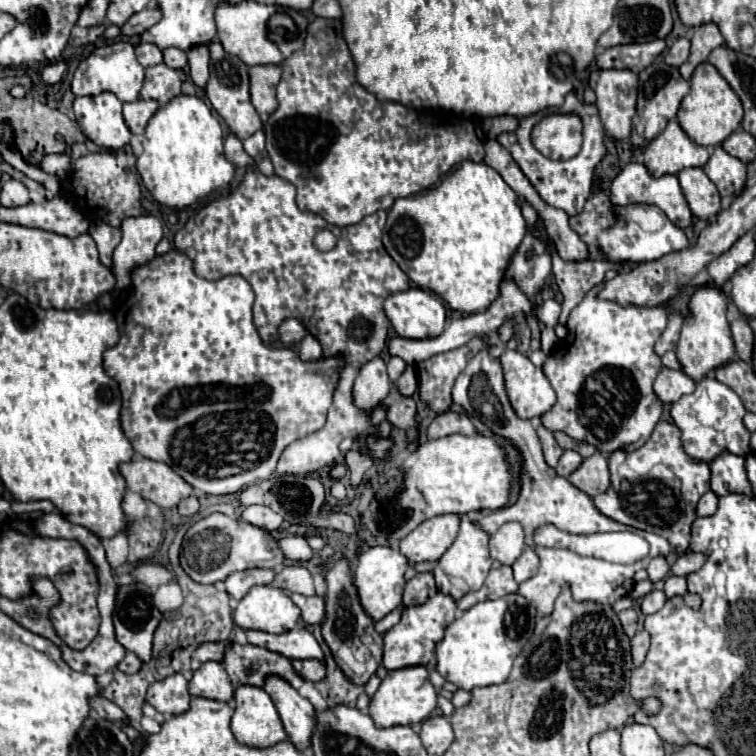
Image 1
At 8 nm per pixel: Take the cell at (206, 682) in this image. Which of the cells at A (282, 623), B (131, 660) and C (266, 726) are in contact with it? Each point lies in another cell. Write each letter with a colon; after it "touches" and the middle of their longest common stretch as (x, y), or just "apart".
A: apart
B: apart
C: touches (233, 694)

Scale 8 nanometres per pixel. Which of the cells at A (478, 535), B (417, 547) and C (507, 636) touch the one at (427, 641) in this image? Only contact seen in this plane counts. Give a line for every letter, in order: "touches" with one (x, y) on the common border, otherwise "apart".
A: touches (448, 595)
B: apart
C: touches (443, 638)

